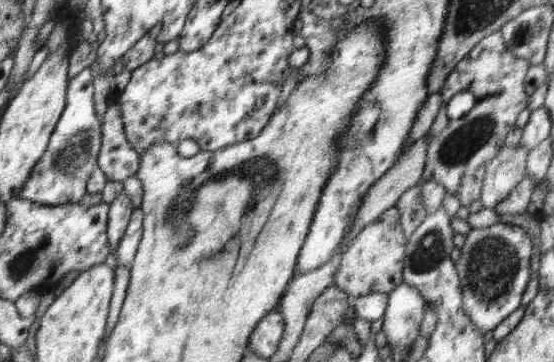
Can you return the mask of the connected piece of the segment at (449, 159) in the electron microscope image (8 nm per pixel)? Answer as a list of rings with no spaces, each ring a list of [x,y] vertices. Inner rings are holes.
[[[497,31],[483,40],[479,41],[461,60],[456,68],[446,77],[441,91],[443,106],[435,116],[434,124],[430,127],[429,134],[432,136],[427,148],[427,160],[421,178],[423,180],[436,180],[441,183],[445,192],[454,193],[462,206],[469,207],[472,202],[480,198],[482,182],[485,176],[488,164],[492,162],[493,157],[504,146],[509,132],[516,128],[517,116],[523,112],[529,102],[529,96],[525,93],[525,75],[528,73],[530,65],[527,60],[515,57],[507,48],[502,38],[501,32]],[[460,92],[471,92],[475,95],[475,106],[463,117],[456,121],[447,116],[447,102]]]

